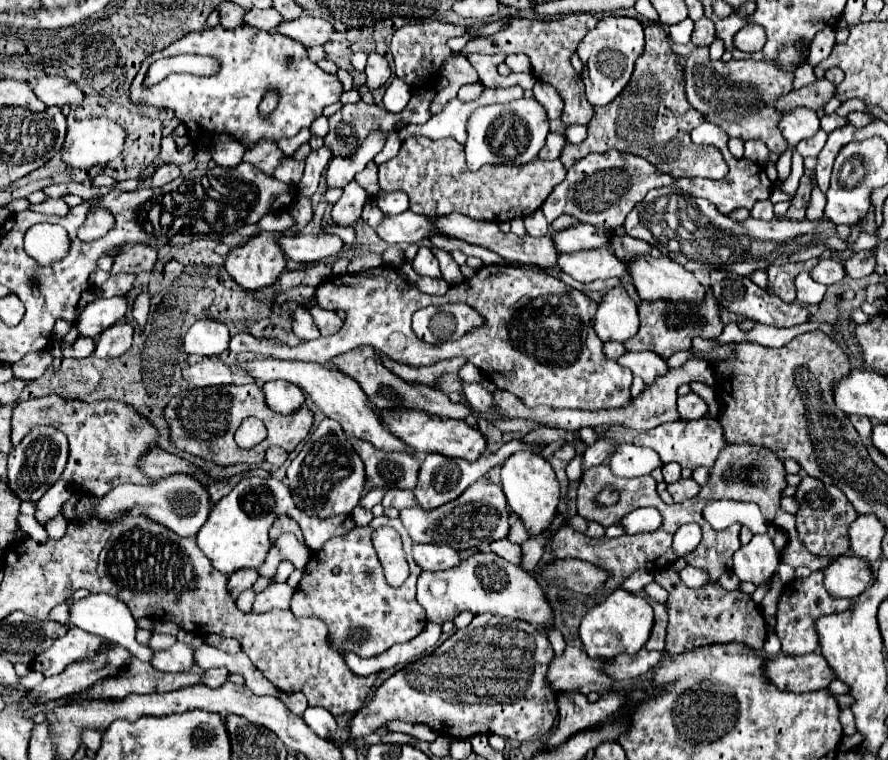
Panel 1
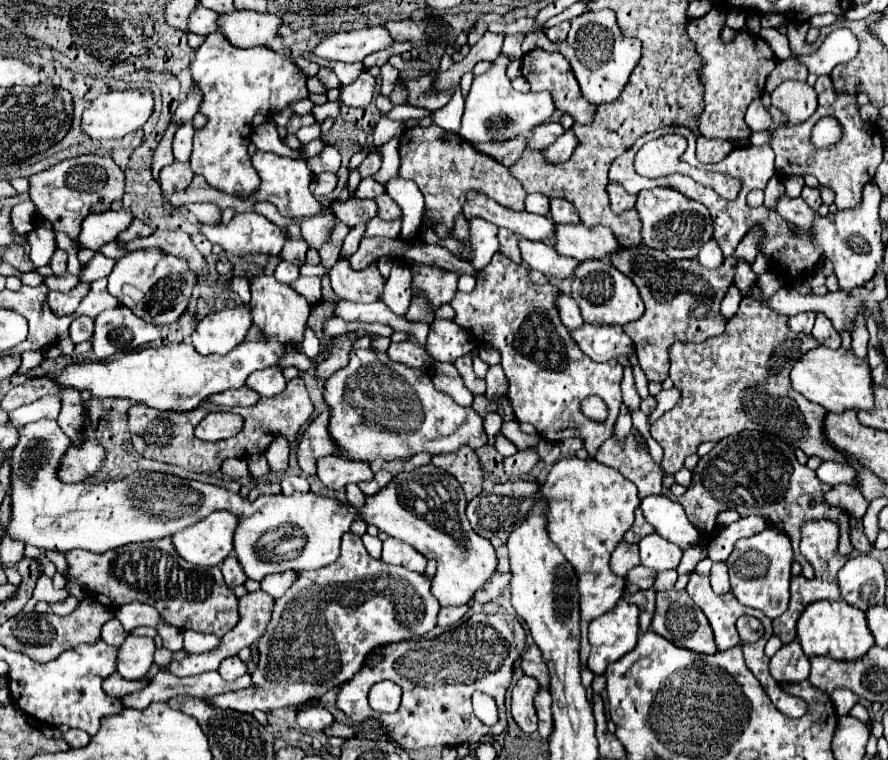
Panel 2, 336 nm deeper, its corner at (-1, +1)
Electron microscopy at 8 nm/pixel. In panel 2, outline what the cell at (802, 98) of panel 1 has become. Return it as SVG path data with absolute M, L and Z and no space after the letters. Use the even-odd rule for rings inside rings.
M779 59L777 67L773 69L773 73L767 77L767 85L765 85L765 91L771 95L773 89L783 83L783 81L789 81L789 79L795 79L795 81L807 81L807 67L801 65L797 59Z

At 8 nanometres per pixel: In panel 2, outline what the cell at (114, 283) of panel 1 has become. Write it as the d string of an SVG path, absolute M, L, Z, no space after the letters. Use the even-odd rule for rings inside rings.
M79 283L75 289L71 289L69 293L57 293L51 291L49 293L49 307L57 317L63 315L73 315L79 307L79 303L83 301L83 297L89 293L91 283Z

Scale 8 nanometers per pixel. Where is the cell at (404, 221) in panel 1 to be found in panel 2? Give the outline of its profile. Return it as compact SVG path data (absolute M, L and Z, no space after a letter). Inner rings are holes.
M345 199L335 203L333 211L347 227L357 227L377 217L377 205L373 199Z

